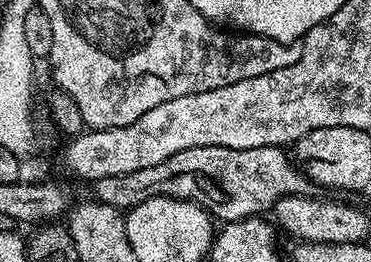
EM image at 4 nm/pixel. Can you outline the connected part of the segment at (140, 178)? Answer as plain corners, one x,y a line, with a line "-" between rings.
195,146
191,150
179,150
179,154
171,154
171,158
155,166
131,170
131,174
111,174
96,181
96,199
112,208
128,210
139,206
139,202
147,202
147,198
170,196
201,205
210,216
221,222
246,220
249,216
258,215
265,203
266,207
279,196
296,196
310,191
309,177
281,152
284,151
280,147
271,146
251,150

